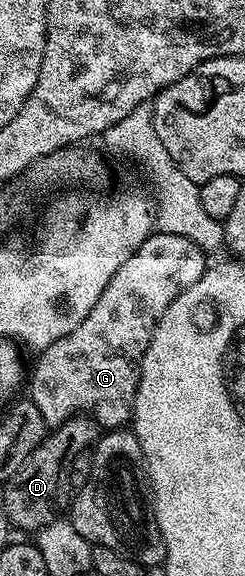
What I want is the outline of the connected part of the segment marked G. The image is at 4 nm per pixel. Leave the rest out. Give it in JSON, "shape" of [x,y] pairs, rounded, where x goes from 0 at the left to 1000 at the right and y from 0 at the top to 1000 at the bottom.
{"shape":[[[637,401],[567,429],[563,434],[494,460],[478,476],[445,483],[429,503],[412,503],[412,517],[396,517],[396,531],[347,545],[347,559],[314,566],[265,587],[216,594],[216,601],[171,606],[143,625],[143,641],[122,641],[118,667],[127,681],[118,691],[151,705],[167,726],[200,740],[237,740],[290,727],[294,722],[347,720],[371,724],[408,745],[486,747],[502,736],[539,727],[551,714],[551,686],[567,668],[567,637],[584,627],[592,608],[624,587],[624,573],[641,559],[690,538],[690,531],[820,476],[853,464],[853,451],[837,439],[763,413],[722,406],[673,406]]]}

